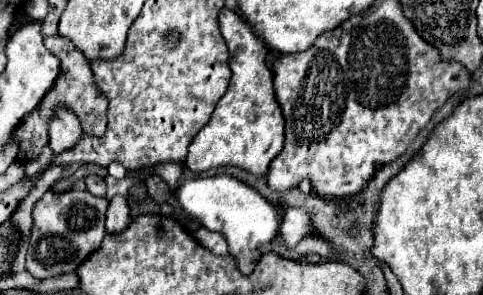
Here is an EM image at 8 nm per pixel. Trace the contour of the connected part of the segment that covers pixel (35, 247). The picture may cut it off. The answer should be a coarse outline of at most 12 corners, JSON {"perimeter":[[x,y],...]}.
{"perimeter":[[48,191],[28,273],[76,271],[106,233],[106,197]]}

